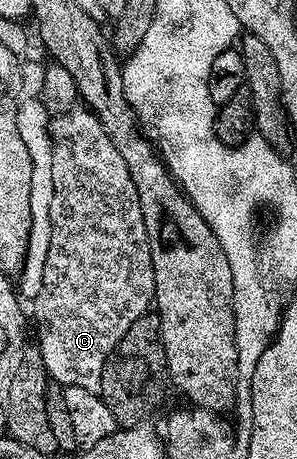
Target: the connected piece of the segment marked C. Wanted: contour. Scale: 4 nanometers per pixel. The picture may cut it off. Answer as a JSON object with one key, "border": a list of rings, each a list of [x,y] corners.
{"border":[[[56,63],[46,64],[41,98],[49,120],[53,194],[51,195],[51,207],[47,211],[49,246],[45,249],[45,266],[41,269],[41,286],[38,287],[37,298],[33,301],[33,317],[37,320],[35,345],[41,351],[45,372],[58,386],[74,385],[97,391],[101,387],[103,367],[109,362],[117,345],[127,336],[127,327],[131,327],[131,323],[135,323],[135,319],[139,319],[144,313],[150,312],[151,306],[154,304],[155,275],[151,263],[147,227],[143,223],[143,211],[139,207],[139,195],[135,191],[135,183],[131,183],[131,171],[127,171],[127,163],[123,163],[123,155],[119,155],[115,143],[111,143],[107,131],[103,131],[103,123],[99,123],[96,115],[85,106],[85,100],[79,95],[79,87],[75,87],[75,79],[71,79],[71,75],[67,75],[67,71],[63,71],[63,67],[59,67]]]}

